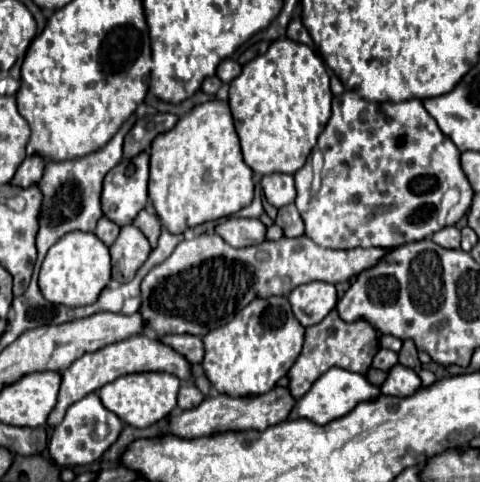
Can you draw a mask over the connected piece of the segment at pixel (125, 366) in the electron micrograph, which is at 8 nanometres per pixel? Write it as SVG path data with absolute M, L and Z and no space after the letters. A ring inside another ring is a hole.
M135 334L127 340L109 344L105 348L97 350L97 352L85 354L79 360L75 360L67 370L63 370L61 372L61 386L59 386L57 404L51 410L45 424L47 426L61 424L61 420L63 420L63 416L65 416L65 412L71 404L75 404L77 400L85 398L91 392L97 392L103 384L113 382L119 376L133 374L133 372L169 372L169 374L175 374L177 378L185 380L185 378L189 378L189 370L191 370L191 364L181 354L175 354L175 350L171 350L169 346L161 344L155 338L147 338L145 334Z

